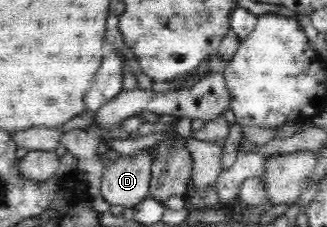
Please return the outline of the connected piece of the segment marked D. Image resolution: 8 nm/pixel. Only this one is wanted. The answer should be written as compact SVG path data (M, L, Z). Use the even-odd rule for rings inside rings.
M144 149L134 156L120 156L118 161L105 167L100 194L112 204L133 208L148 197L151 187L151 166L155 154Z

